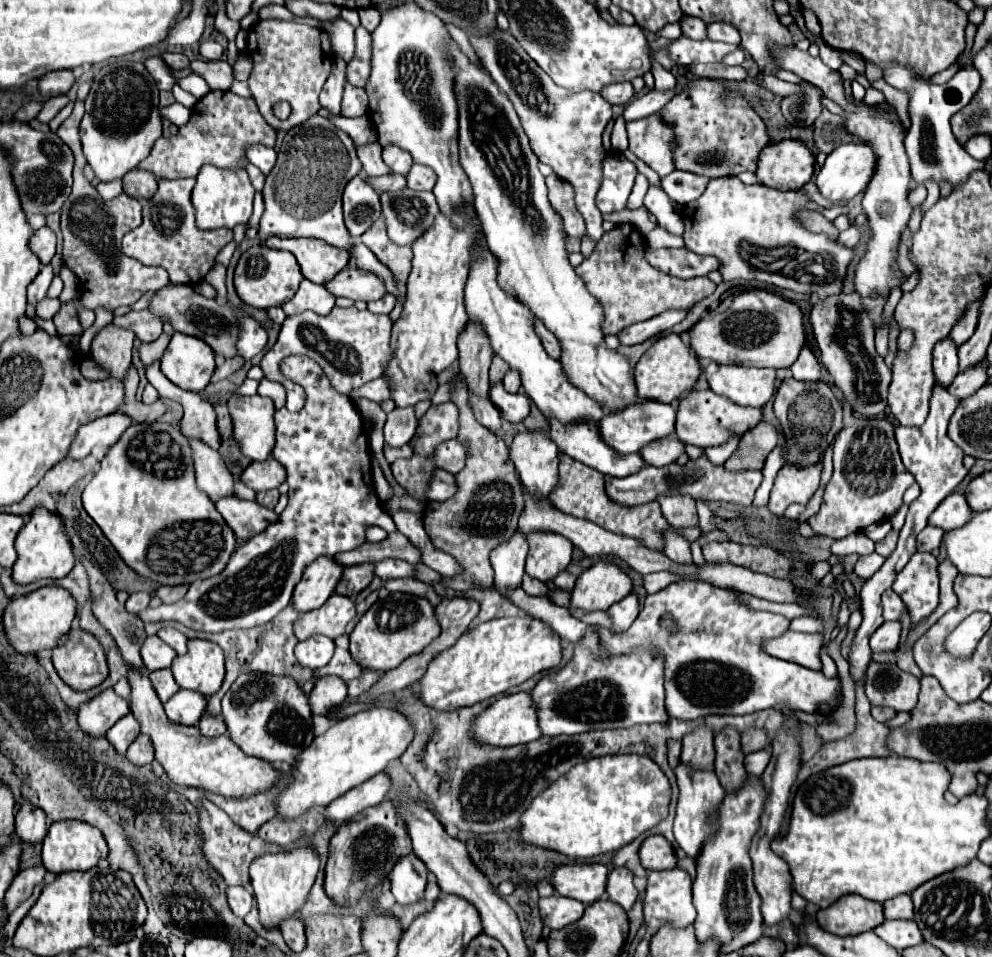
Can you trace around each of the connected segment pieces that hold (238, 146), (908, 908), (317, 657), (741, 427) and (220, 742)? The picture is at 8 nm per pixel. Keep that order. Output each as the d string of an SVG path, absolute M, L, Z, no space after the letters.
M208 92L192 108L190 120L180 126L176 136L160 136L146 160L138 164L140 170L152 172L156 178L196 178L204 164L218 168L242 168L246 144L274 146L276 130L260 116L252 98L240 98L234 92Z
M900 894L884 902L884 916L886 920L910 920L914 916L912 898L908 894Z
M312 636L304 642L298 642L294 652L302 666L316 670L330 662L330 658L334 654L334 642L328 640L326 636Z
M710 388L706 390L692 390L686 398L680 400L678 406L678 420L676 420L676 436L684 444L694 444L702 450L712 446L722 446L730 440L730 436L744 436L752 428L762 422L764 414L760 408L752 406L738 406L726 400L724 396L714 394Z
M130 670L128 680L132 686L132 692L130 692L132 714L138 716L142 724L142 732L150 736L156 748L156 760L164 766L172 782L208 790L220 796L232 796L232 798L252 796L256 792L268 790L276 782L276 772L272 764L240 752L240 748L236 748L236 744L232 744L228 736L218 736L218 740L206 740L204 736L200 736L196 726L184 726L184 724L170 722L168 716L164 714L162 702L158 700L148 680L148 674Z

